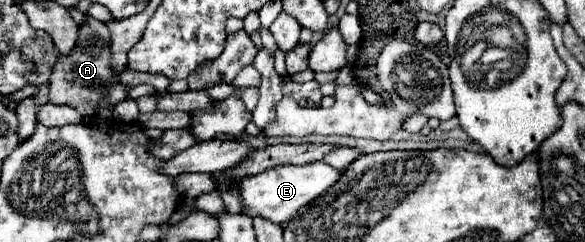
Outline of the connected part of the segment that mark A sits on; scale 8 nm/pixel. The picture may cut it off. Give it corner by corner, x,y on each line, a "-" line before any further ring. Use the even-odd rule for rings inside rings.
86,18
86,24
80,26
78,46
68,56
60,56
50,78
50,102
56,106
72,106
86,116
94,116
100,108
116,106
126,98
128,88
122,86
116,78
116,72
110,68
110,34
104,22

